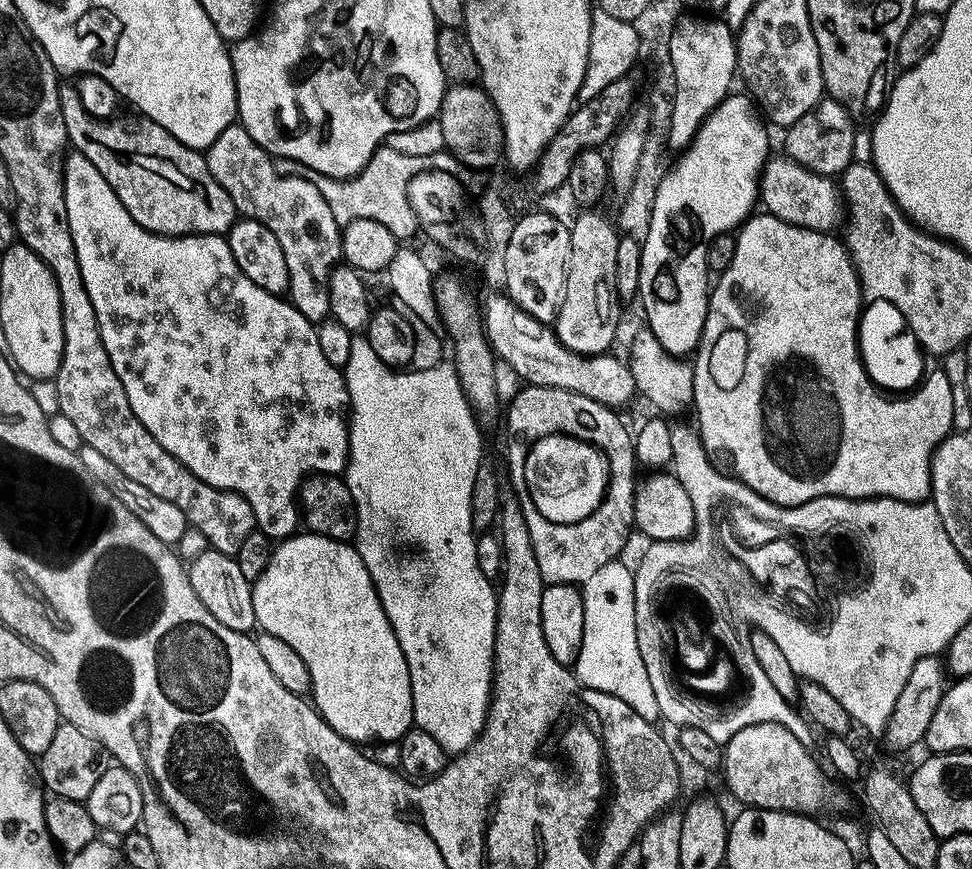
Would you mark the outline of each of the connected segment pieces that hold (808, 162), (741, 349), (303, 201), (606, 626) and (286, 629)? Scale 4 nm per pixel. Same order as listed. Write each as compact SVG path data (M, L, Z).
M821 100L817 108L806 114L806 118L796 120L787 129L788 137L784 140L787 159L819 176L843 177L844 171L857 159L856 124L854 117L837 100Z
M771 214L753 215L743 227L739 229L736 240L736 253L732 256L732 265L724 272L724 277L720 281L715 281L714 287L711 289L711 300L709 302L709 316L706 318L704 334L700 340L699 349L694 356L694 367L696 373L696 402L694 412L700 415L700 424L698 423L698 431L701 441L704 443L708 455L717 465L723 466L725 469L733 468L734 476L741 483L748 486L751 490L757 491L764 499L768 499L772 505L780 510L789 508L801 508L808 502L814 502L815 499L830 498L837 496L840 500L874 500L877 497L886 499L901 500L907 504L922 504L931 497L932 494L932 457L936 454L936 449L953 435L956 424L956 392L952 389L952 380L944 372L927 373L926 379L922 386L918 387L911 394L905 395L903 398L889 398L883 391L876 387L876 384L868 377L867 370L864 368L863 358L860 356L860 320L862 309L866 304L866 297L863 288L860 286L860 275L856 272L856 265L852 263L852 253L848 251L843 243L840 244L835 239L835 235L827 232L815 232L809 228L799 228L793 224L782 222Z
M235 124L227 128L226 133L218 138L207 152L208 165L218 184L222 186L231 198L237 211L246 218L257 220L262 226L266 226L282 242L282 248L286 250L286 264L290 266L290 303L295 311L301 312L311 323L320 326L332 315L330 302L330 280L332 271L341 267L344 260L344 234L342 227L335 221L323 189L317 186L306 176L282 177L276 171L275 157L269 155L252 138L241 124Z
M615 562L598 570L594 578L590 578L582 588L584 605L586 606L586 634L580 651L580 661L575 664L574 671L581 684L590 690L598 690L602 694L610 694L614 698L622 698L630 710L638 714L641 721L660 720L658 694L655 693L646 662L643 661L642 650L639 649L640 624L636 616L636 573L627 563Z
M297 534L283 541L252 593L259 627L267 635L282 638L286 646L294 646L302 662L306 662L316 696L314 707L331 728L357 746L394 744L407 737L416 722L410 666L370 578L370 570L366 570L366 562L362 562L351 543L311 534Z

